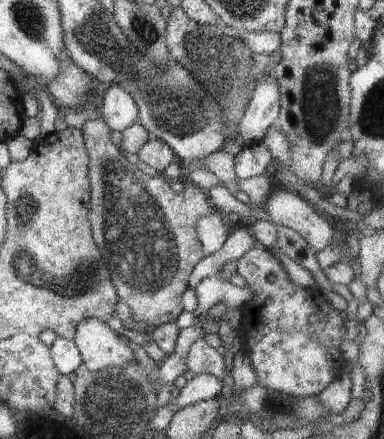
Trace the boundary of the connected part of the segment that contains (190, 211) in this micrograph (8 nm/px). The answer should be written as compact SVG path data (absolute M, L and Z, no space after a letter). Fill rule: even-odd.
M63 52L60 63L59 75L46 83L48 92L53 96L56 104L63 112L77 110L98 110L92 115L81 131L89 156L89 183L91 188L91 201L89 221L94 234L94 242L100 248L102 256L108 260L110 278L116 286L118 298L132 312L134 322L144 322L153 330L164 323L174 323L182 314L183 304L181 296L189 288L189 276L203 258L203 248L197 239L196 222L200 217L211 213L214 208L209 201L208 193L196 186L192 181L182 179L184 191L177 194L172 191L169 180L162 175L150 177L142 173L138 167L126 159L126 154L110 141L111 128L104 122L99 114L100 98L87 99L92 76L77 66L77 64Z

